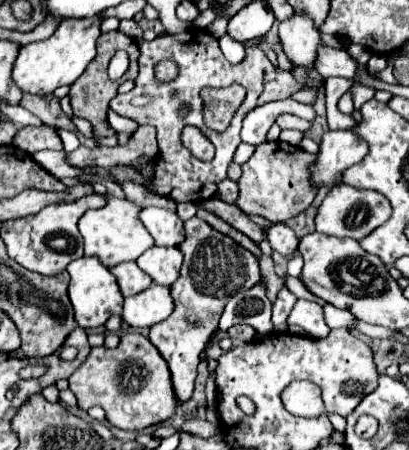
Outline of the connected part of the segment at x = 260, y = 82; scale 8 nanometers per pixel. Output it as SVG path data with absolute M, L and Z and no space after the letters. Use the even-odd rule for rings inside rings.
M192 29L192 31L184 31L178 33L176 37L172 35L164 35L164 37L156 37L154 41L140 41L140 73L136 77L136 87L124 95L118 95L110 101L110 109L116 111L122 117L130 117L136 119L138 123L150 123L156 127L158 131L158 145L160 145L160 155L156 159L154 165L154 173L152 175L142 175L140 169L128 169L126 165L114 165L112 169L104 169L104 167L74 167L66 161L66 151L40 151L34 153L34 161L40 163L44 169L48 169L48 173L52 173L54 177L62 179L62 177L82 177L82 175L92 175L92 177L102 177L102 179L110 179L114 183L126 183L126 181L136 181L138 185L150 187L154 193L162 195L162 197L170 197L178 203L184 201L204 201L216 195L216 187L222 179L226 179L226 169L232 163L234 151L240 145L240 129L242 129L242 119L244 115L258 107L262 103L262 91L264 87L267 89L267 102L278 101L278 99L286 99L290 97L294 91L300 89L300 85L296 85L296 79L288 73L288 71L280 71L274 69L272 63L266 59L266 55L258 49L258 47L248 47L246 49L246 59L238 65L230 65L220 47L218 47L218 39L212 37L208 31L204 29ZM164 59L170 59L178 65L178 75L168 81L168 83L160 83L156 79L156 65ZM232 83L242 83L242 87L246 89L246 99L244 103L238 107L238 113L234 113L234 119L230 123L230 127L222 133L208 129L203 120L203 101L200 96L200 89L204 87L228 87ZM182 109L188 109L186 117L180 115ZM184 125L196 125L216 147L216 157L210 163L200 163L200 159L196 159L180 141L180 131Z

